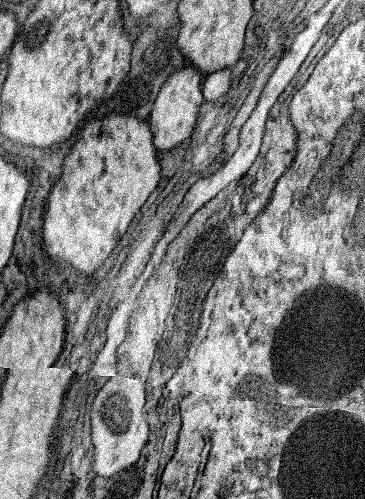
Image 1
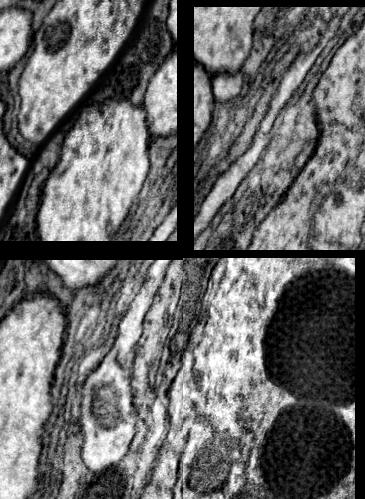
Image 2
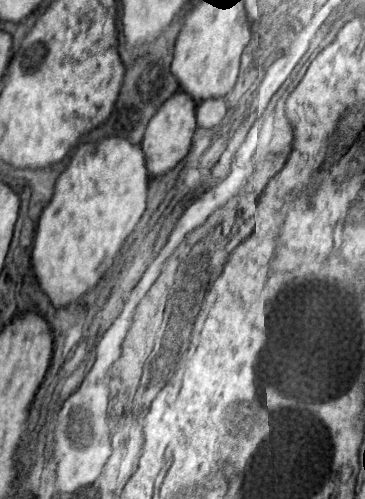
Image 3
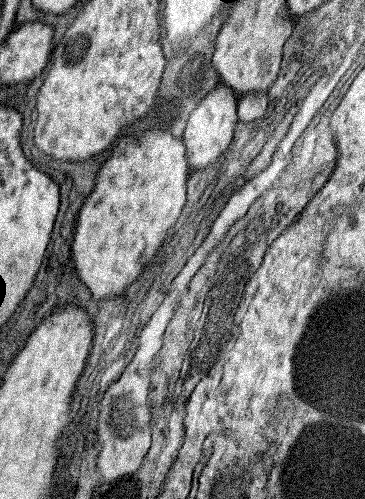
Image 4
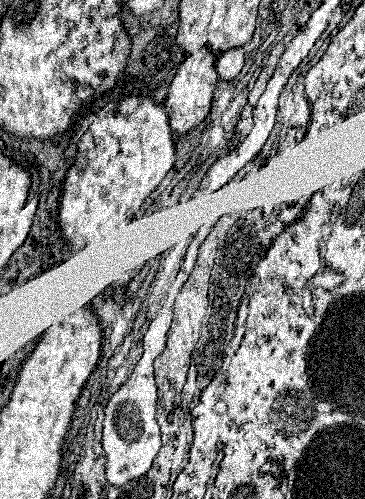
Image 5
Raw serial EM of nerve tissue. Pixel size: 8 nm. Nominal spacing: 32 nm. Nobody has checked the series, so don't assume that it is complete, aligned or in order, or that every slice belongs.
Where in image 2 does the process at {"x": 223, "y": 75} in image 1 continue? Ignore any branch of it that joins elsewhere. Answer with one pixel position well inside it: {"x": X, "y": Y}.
{"x": 224, "y": 87}

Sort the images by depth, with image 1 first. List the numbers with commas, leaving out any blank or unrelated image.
1, 5, 3, 4, 2

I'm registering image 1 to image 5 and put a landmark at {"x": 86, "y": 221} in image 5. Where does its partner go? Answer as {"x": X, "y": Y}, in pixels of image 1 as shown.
{"x": 72, "y": 242}

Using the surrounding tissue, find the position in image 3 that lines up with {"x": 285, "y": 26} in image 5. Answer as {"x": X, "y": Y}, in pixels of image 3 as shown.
{"x": 266, "y": 50}

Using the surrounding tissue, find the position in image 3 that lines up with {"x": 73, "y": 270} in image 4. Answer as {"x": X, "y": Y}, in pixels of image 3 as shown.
{"x": 33, "y": 279}

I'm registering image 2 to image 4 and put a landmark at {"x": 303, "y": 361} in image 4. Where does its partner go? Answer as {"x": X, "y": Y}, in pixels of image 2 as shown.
{"x": 275, "y": 346}

